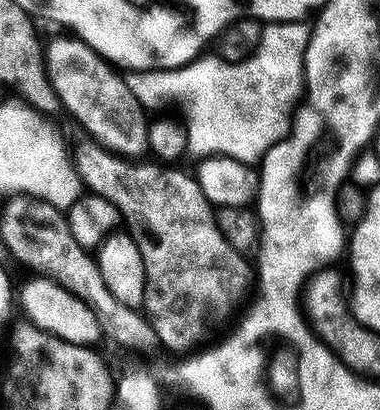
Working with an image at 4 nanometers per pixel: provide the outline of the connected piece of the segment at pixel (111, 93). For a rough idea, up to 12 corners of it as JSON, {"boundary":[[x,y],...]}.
{"boundary":[[87,42],[45,43],[46,75],[85,133],[137,159],[147,111]]}

